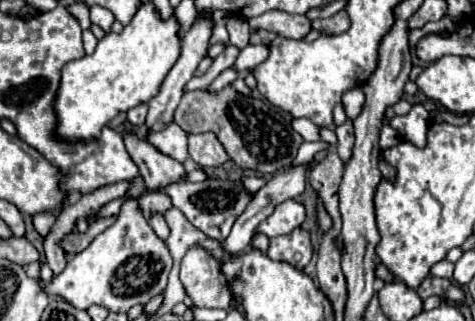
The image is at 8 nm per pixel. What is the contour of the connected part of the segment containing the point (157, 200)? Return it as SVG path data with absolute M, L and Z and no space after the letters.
M147 192L147 196L141 198L141 210L145 216L149 212L165 212L171 206L171 198L165 192Z

